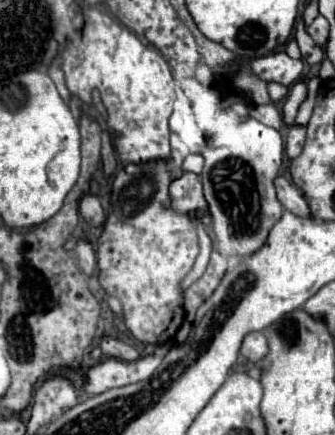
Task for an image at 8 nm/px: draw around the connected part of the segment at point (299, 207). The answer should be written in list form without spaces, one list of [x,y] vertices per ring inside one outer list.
[[[279,176],[275,180],[275,188],[277,188],[277,200],[281,202],[281,206],[301,218],[311,218],[311,210],[307,200],[303,198],[303,194],[297,190],[295,184],[291,184],[287,178]]]

